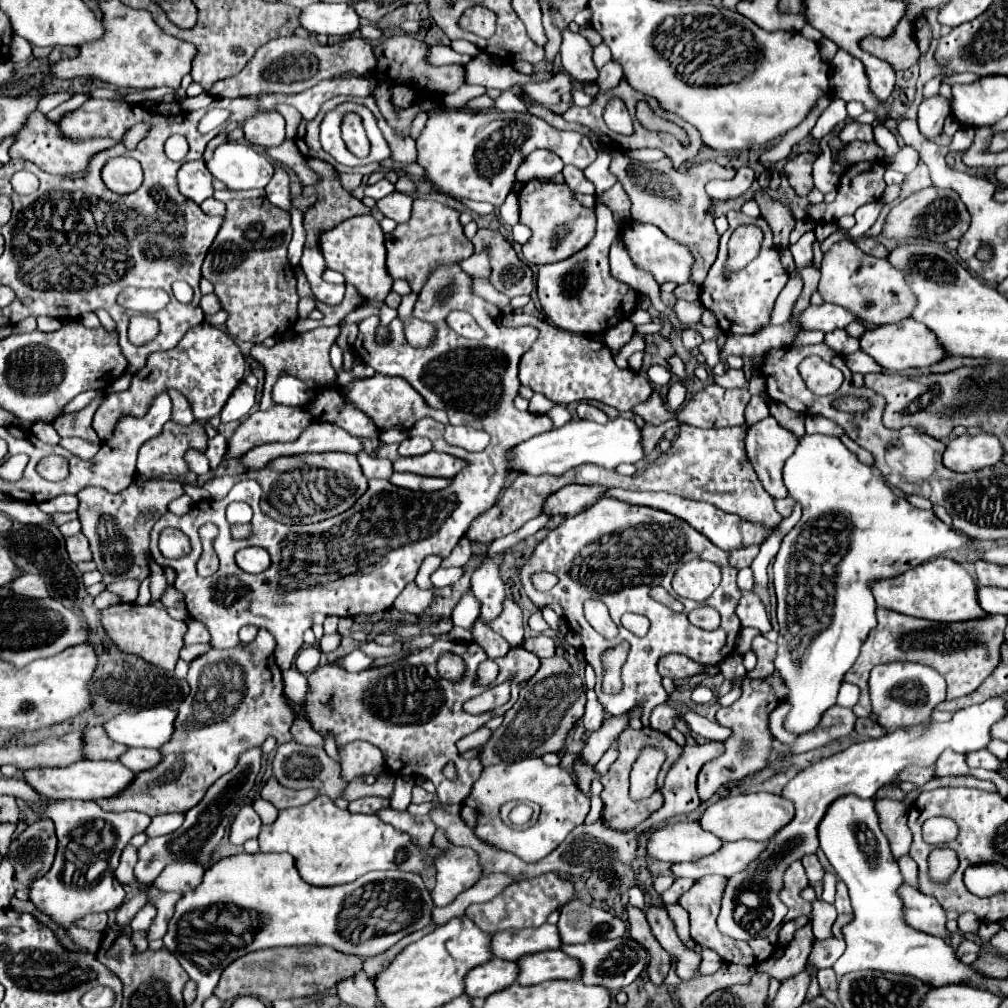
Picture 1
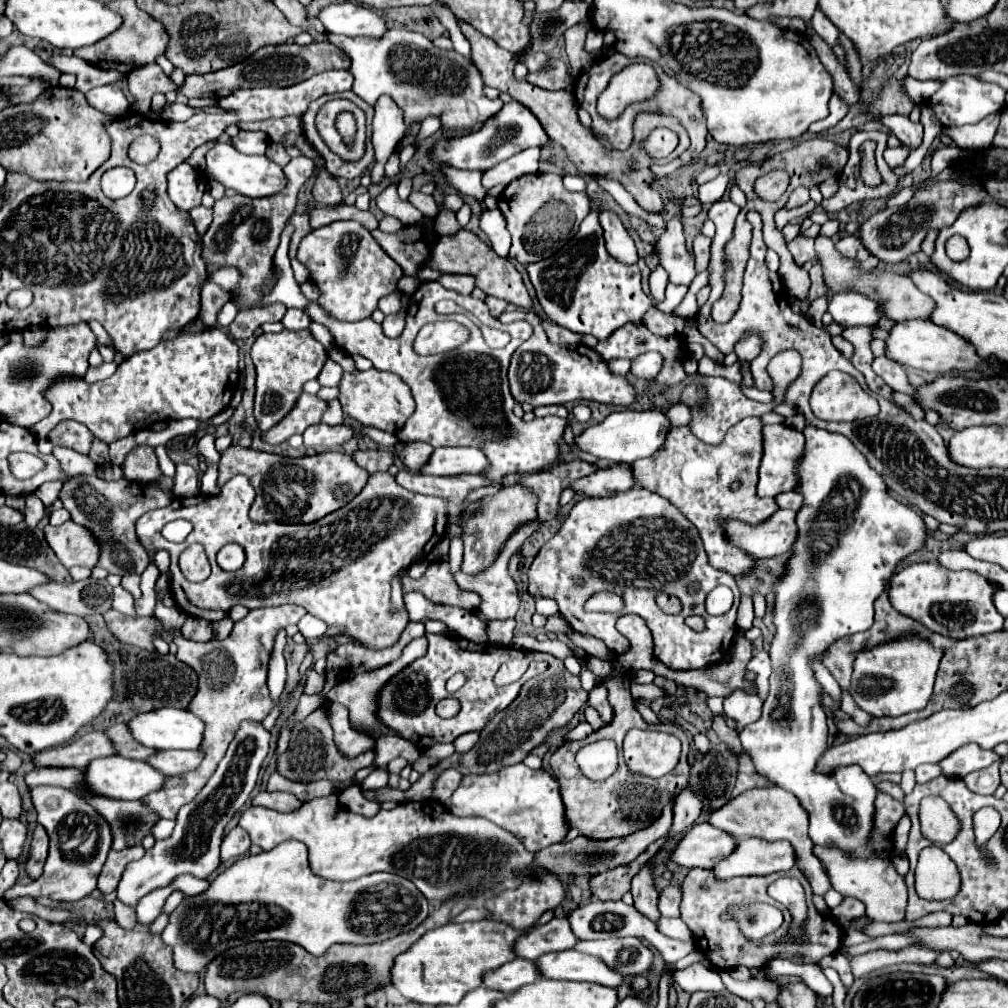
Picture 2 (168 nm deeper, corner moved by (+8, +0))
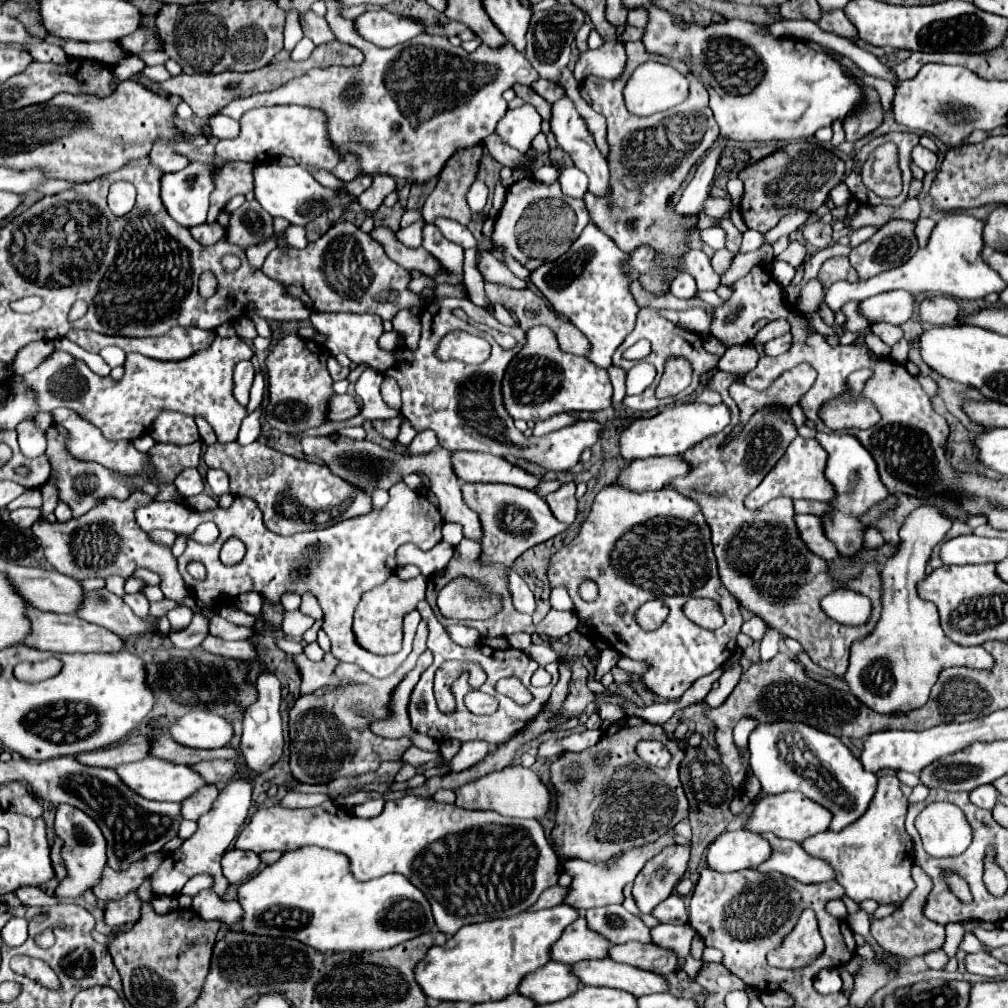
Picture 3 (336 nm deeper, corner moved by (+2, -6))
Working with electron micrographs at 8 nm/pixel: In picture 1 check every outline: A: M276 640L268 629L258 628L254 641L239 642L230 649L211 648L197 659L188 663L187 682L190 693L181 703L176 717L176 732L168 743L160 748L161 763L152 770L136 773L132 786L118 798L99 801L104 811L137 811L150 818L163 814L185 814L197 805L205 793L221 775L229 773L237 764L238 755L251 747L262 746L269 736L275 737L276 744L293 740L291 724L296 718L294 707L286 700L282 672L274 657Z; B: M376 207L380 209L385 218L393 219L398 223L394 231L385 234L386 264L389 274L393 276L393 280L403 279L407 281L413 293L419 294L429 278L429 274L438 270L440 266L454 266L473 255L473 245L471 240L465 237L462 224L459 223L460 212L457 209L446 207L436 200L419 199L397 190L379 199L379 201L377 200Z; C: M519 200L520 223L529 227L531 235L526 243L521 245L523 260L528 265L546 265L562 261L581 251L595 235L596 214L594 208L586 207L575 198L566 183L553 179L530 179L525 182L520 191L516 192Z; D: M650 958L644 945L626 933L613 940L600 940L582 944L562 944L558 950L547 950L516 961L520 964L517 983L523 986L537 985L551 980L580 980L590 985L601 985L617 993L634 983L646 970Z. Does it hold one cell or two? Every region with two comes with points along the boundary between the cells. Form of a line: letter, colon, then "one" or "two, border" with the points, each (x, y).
A: one
B: two, border (414, 197), (409, 218), (405, 222), (398, 224)
C: one
D: two, border (559, 948), (578, 961), (581, 966), (580, 979)

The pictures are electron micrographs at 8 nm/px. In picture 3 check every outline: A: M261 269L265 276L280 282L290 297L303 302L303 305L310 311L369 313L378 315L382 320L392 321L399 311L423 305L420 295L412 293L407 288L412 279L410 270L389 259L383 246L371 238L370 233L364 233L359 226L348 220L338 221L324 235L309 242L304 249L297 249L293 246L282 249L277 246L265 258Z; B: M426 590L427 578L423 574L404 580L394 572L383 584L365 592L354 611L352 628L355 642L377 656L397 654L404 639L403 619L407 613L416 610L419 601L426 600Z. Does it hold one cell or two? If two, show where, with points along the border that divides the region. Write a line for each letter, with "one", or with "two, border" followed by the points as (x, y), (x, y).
A: one
B: one

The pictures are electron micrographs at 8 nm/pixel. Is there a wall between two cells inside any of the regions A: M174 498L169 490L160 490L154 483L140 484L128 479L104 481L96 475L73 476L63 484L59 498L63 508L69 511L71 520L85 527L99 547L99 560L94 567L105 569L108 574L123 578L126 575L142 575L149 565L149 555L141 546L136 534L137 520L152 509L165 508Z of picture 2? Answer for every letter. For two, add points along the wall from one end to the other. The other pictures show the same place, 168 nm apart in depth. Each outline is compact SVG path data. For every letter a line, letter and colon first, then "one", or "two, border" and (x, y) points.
A: one

